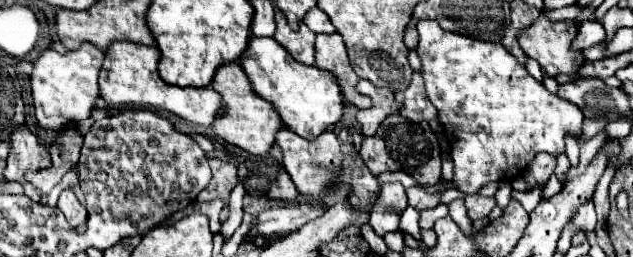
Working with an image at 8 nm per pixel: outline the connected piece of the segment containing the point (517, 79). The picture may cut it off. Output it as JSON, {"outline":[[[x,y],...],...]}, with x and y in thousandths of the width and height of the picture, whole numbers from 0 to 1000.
{"outline":[[[665,74],[659,89],[659,128],[659,214],[668,245],[665,292],[671,307],[675,385],[694,432],[694,471],[706,510],[706,541],[712,556],[712,619],[719,634],[716,712],[725,743],[754,751],[773,704],[807,704],[839,634],[848,595],[889,595],[889,533],[896,518],[915,533],[921,471],[921,440],[915,432],[915,416],[886,385],[883,370],[867,362],[861,331],[842,307],[791,167],[754,160],[725,128],[703,121],[681,74]]]}

